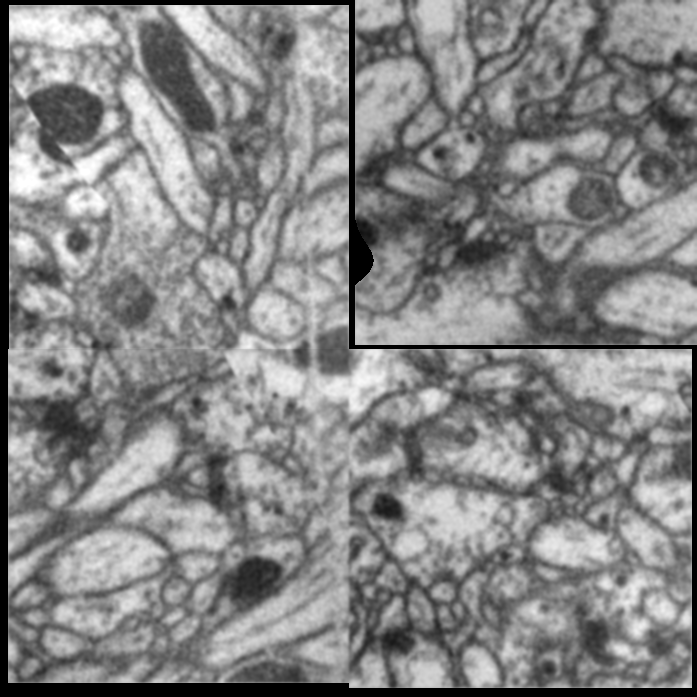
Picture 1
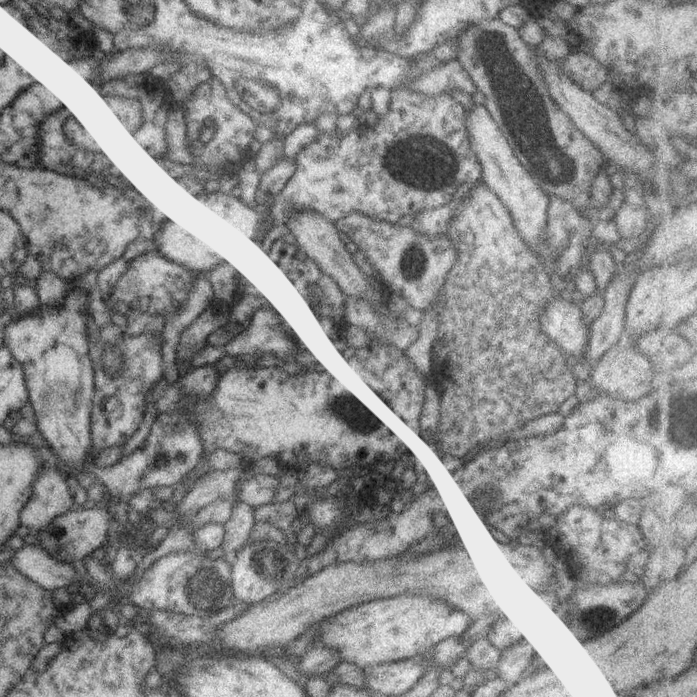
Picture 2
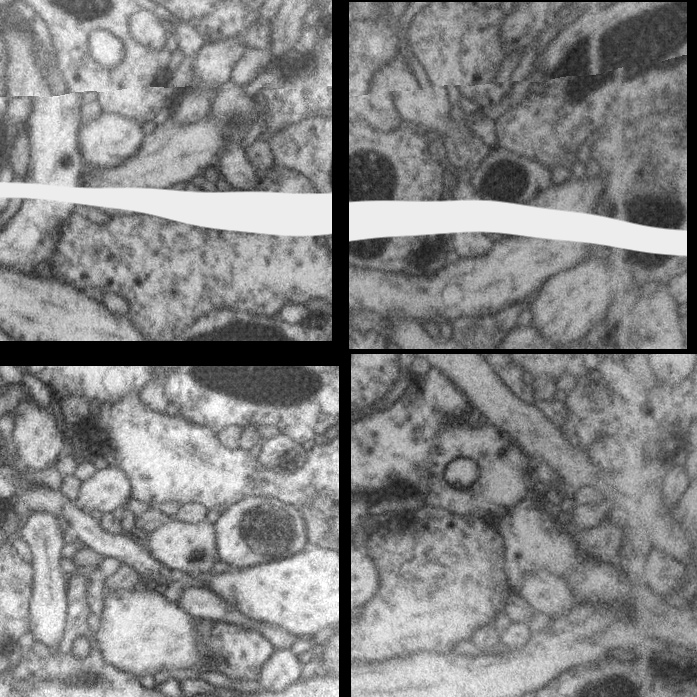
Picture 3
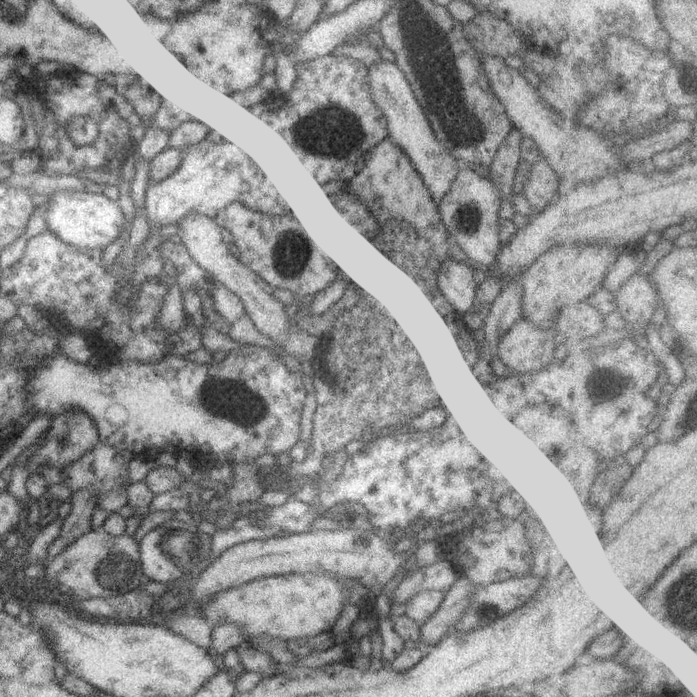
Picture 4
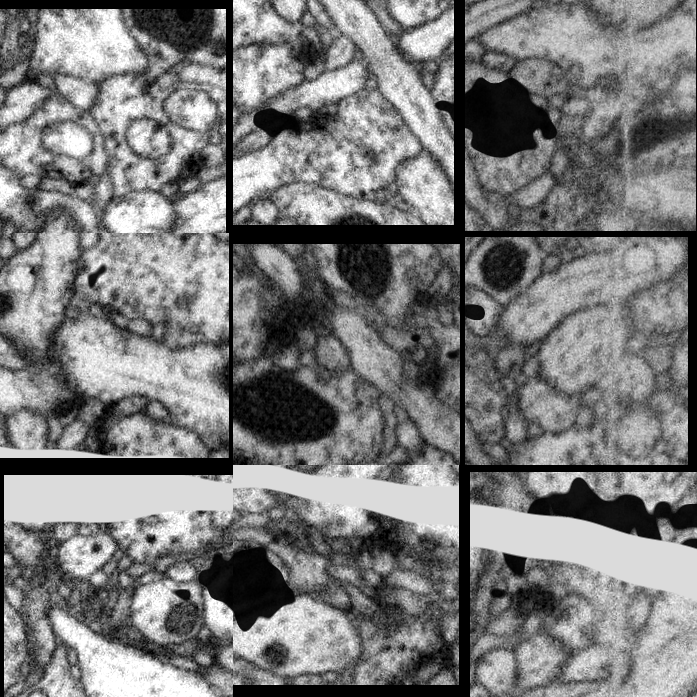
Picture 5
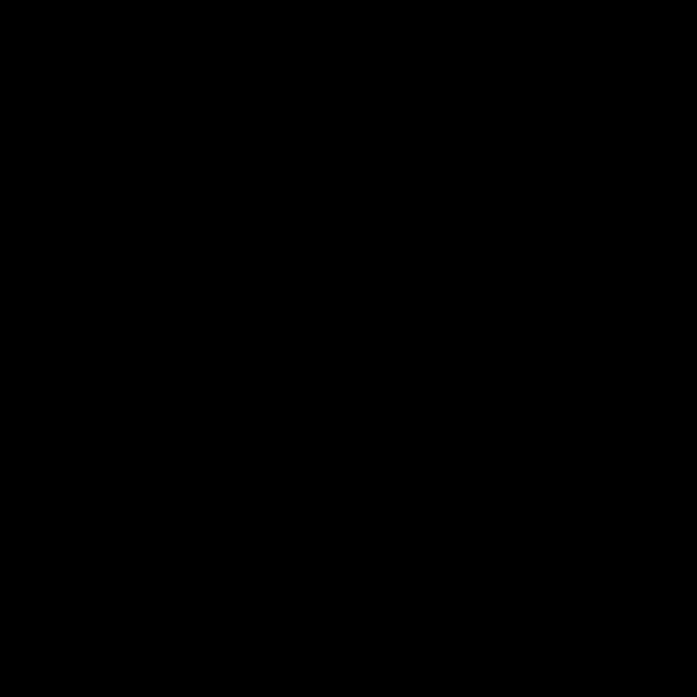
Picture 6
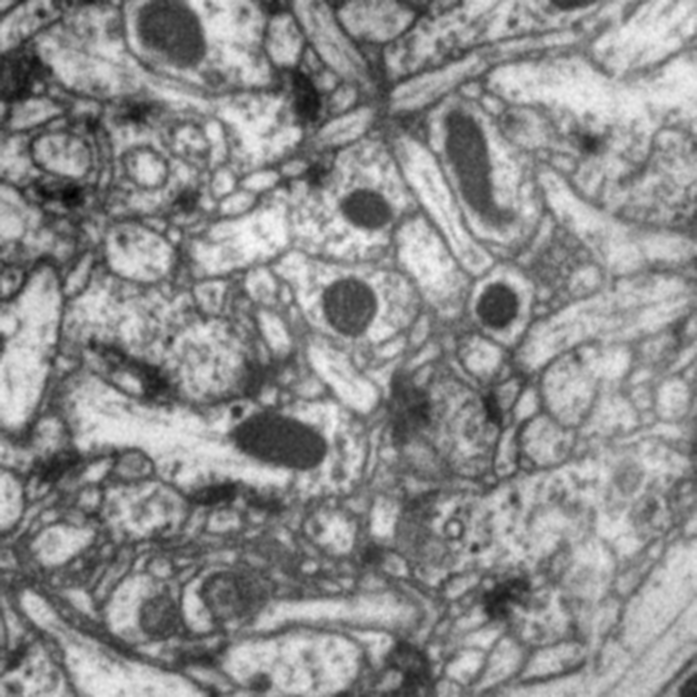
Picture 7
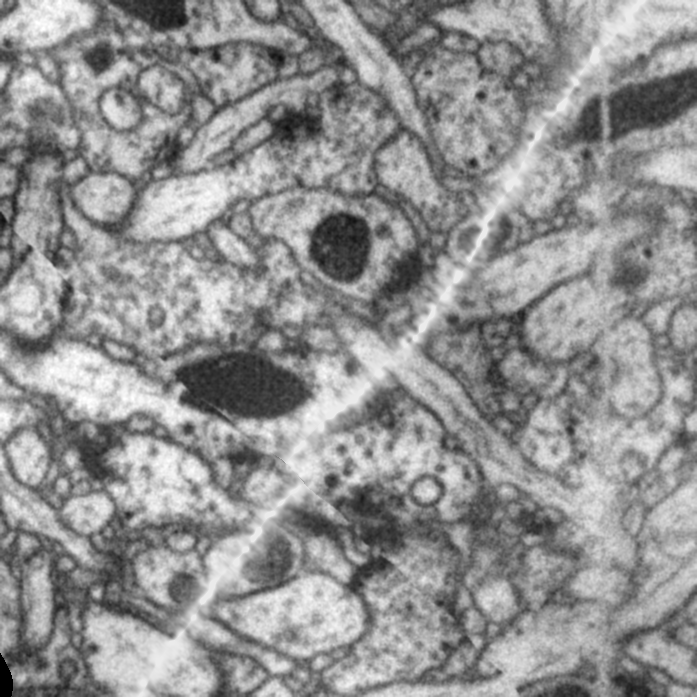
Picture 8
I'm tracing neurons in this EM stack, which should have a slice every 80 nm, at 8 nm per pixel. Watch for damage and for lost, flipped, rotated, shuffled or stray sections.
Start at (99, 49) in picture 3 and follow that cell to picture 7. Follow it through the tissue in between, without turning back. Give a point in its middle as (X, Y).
(146, 170)

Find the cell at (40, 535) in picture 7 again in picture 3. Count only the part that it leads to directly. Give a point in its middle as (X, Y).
(109, 489)

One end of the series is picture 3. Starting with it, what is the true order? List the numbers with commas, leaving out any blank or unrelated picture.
3, 8, 5, 7, 4, 2, 1

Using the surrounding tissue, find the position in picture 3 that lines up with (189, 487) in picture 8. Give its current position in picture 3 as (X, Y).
(199, 461)

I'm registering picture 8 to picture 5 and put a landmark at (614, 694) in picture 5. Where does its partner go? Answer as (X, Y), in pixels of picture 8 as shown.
(604, 610)

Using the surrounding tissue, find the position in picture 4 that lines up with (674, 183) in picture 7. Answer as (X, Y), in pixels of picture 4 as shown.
(629, 89)

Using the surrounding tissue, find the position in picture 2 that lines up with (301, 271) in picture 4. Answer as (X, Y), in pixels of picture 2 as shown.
(418, 276)

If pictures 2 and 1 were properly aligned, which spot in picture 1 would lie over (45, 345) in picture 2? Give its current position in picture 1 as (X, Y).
(410, 654)

